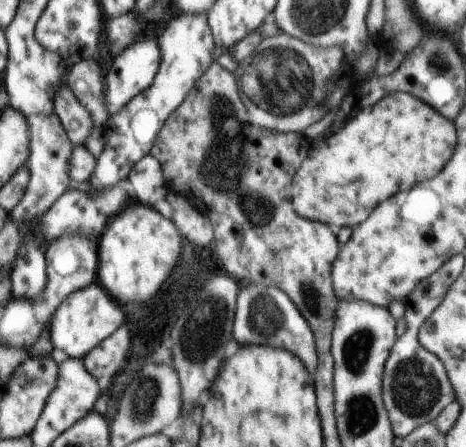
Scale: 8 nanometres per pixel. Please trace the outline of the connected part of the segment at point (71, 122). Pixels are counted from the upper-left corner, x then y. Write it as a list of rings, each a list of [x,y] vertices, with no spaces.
[[[66,84],[62,85],[55,96],[54,106],[68,138],[75,146],[84,145],[86,138],[88,138],[93,131],[94,124],[90,111],[79,101],[76,92],[71,91]]]

